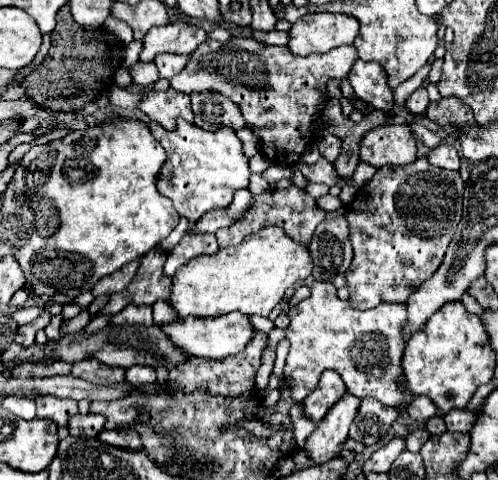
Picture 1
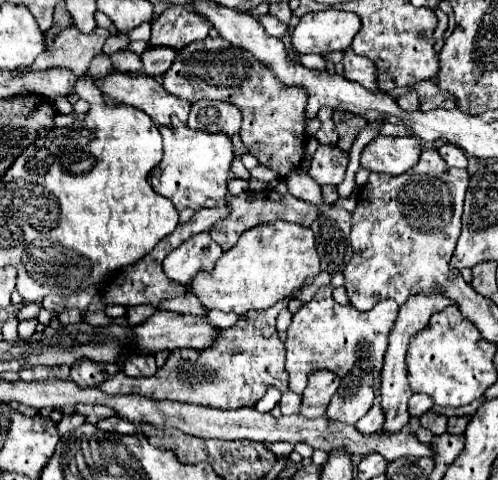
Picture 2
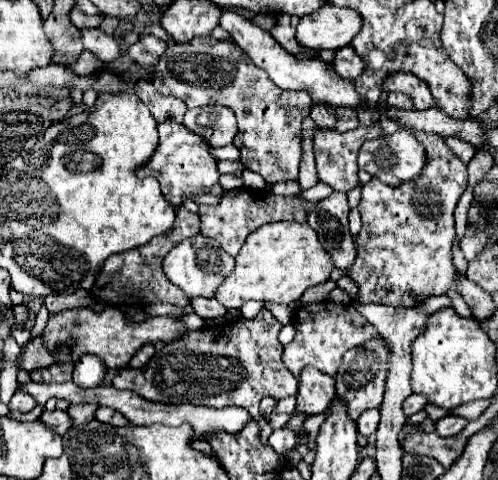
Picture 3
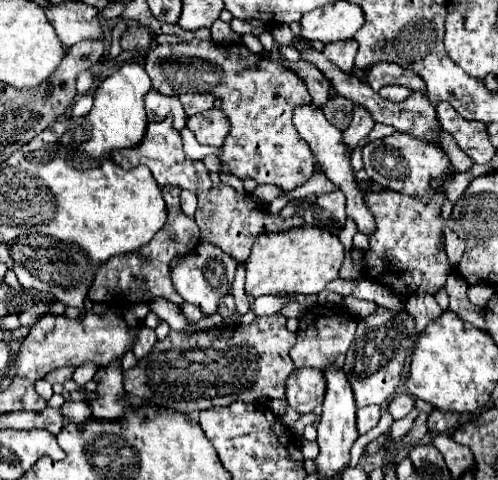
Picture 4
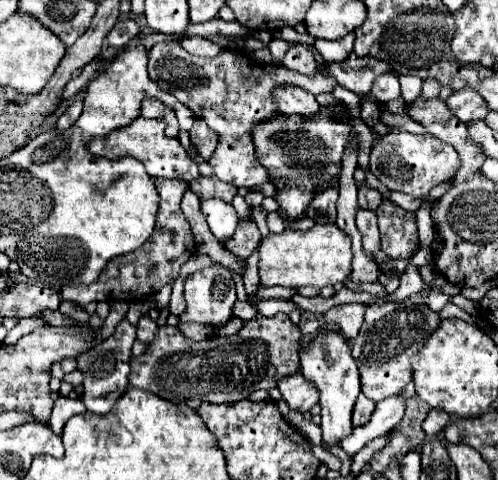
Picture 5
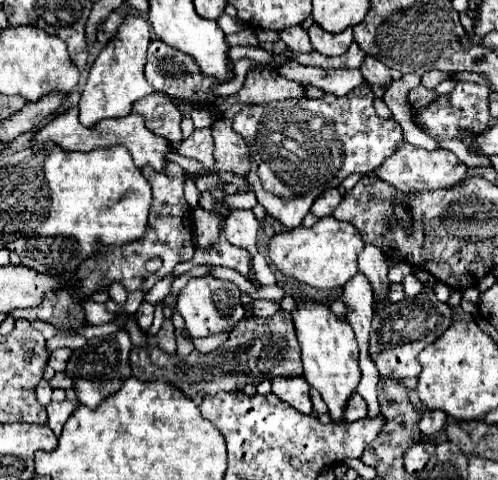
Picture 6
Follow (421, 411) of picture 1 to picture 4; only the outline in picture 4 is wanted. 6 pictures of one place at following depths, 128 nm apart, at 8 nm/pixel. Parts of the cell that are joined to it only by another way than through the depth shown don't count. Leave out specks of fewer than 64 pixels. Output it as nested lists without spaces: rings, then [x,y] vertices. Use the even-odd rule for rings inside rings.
[[[402,392],[402,394],[398,394],[398,396],[386,406],[386,412],[388,412],[394,420],[400,420],[400,418],[404,418],[404,416],[412,410],[412,406],[414,406],[414,396],[408,394],[408,392]]]

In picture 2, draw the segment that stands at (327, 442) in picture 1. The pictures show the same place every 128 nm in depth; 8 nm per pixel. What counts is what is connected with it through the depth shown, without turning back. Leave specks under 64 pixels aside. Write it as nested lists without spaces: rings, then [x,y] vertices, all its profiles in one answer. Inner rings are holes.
[[[362,368],[350,370],[328,404],[328,416],[344,424],[356,424],[374,404],[374,374]]]

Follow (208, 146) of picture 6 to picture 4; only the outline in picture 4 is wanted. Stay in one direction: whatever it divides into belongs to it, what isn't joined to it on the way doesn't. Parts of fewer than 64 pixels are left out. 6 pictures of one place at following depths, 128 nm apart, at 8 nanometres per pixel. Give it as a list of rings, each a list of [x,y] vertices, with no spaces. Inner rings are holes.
[[[218,108],[188,118],[186,126],[194,132],[200,144],[208,144],[208,146],[222,146],[228,134],[228,122],[224,120],[224,114]]]

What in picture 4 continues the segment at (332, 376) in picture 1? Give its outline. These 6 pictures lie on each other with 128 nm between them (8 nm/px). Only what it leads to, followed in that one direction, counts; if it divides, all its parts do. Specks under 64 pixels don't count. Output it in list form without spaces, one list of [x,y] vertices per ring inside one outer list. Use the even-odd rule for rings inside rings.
[[[296,368],[286,380],[286,400],[300,412],[312,412],[324,400],[324,376],[316,368]]]

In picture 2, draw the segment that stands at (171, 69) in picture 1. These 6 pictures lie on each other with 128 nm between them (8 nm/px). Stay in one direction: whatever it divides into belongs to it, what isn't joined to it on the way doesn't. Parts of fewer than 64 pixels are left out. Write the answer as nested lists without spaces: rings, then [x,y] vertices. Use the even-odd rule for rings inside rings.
[[[148,44],[148,48],[140,54],[142,70],[144,70],[148,76],[162,76],[162,74],[170,68],[174,56],[176,56],[176,50],[174,50],[174,48]]]

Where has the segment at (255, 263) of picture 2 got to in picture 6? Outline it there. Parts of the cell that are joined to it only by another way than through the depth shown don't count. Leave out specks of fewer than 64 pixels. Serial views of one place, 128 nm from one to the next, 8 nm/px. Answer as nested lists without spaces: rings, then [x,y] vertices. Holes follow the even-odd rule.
[[[332,216],[320,218],[312,228],[298,226],[276,234],[268,244],[270,260],[282,274],[320,290],[342,288],[358,272],[356,258],[362,252],[362,248],[364,242],[358,228],[350,222],[342,222]]]

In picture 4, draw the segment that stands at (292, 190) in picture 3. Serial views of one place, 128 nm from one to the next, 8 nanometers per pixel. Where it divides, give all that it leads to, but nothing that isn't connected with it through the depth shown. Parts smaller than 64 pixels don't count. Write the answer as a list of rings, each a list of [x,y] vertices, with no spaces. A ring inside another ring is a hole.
[[[256,186],[254,192],[252,192],[252,198],[256,198],[260,204],[268,204],[272,202],[274,198],[280,196],[280,188],[274,188],[274,186]]]

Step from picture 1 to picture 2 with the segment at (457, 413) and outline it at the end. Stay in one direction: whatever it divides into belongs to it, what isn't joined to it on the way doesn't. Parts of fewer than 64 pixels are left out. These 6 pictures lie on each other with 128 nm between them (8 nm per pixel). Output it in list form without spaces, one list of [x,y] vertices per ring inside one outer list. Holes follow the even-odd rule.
[[[452,416],[452,418],[448,418],[448,428],[446,430],[450,434],[464,434],[466,426],[468,426],[468,416]]]

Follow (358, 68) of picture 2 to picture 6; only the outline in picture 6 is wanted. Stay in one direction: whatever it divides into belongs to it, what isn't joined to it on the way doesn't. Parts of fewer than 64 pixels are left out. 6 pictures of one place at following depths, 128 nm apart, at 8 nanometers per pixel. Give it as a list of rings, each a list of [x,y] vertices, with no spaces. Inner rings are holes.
[[[312,24],[308,28],[308,32],[310,32],[310,42],[312,42],[314,50],[324,56],[344,54],[348,50],[348,46],[352,44],[352,28],[348,28],[340,34],[330,34],[330,32],[324,32],[320,26]]]

